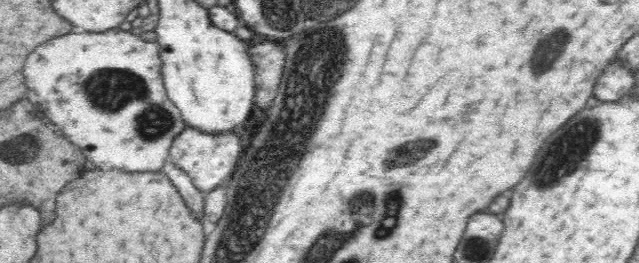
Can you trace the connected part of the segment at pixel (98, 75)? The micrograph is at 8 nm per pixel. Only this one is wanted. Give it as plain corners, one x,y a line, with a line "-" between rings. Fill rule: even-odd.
70,31
48,39
26,57
22,69
26,95
94,165
162,171
172,140
186,123
167,96
160,59
156,42
144,41
128,31

